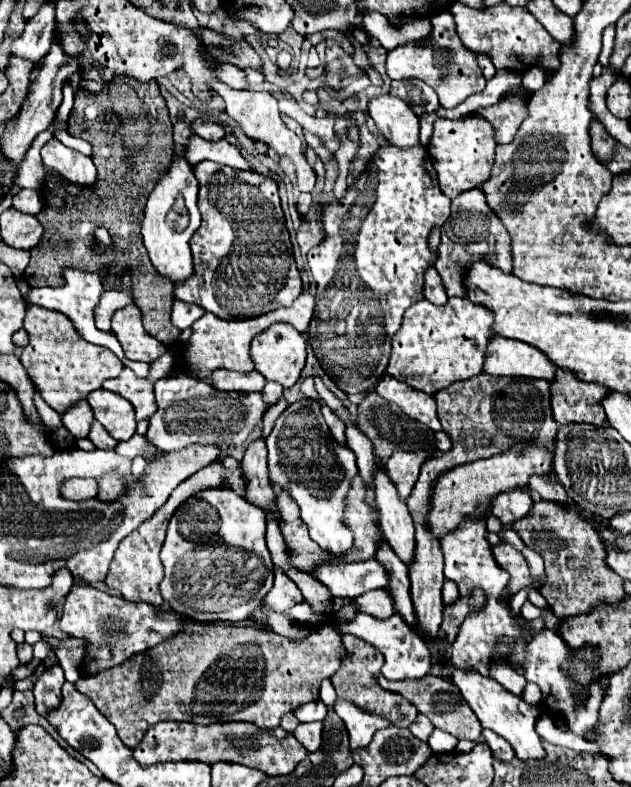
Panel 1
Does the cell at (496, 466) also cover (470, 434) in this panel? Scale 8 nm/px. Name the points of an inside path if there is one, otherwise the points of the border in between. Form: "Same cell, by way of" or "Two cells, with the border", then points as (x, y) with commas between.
Two cells, with the border (448, 470), (453, 469), (454, 466), (488, 459), (498, 454), (501, 455), (501, 453), (506, 453), (514, 446), (530, 446)

